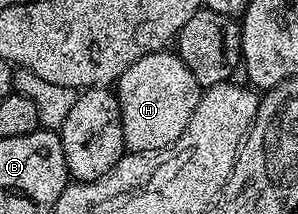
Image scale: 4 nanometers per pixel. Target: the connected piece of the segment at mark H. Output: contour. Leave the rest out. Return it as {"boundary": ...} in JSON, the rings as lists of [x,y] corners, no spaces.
{"boundary":[[[172,50],[139,57],[115,84],[126,148],[129,151],[162,151],[164,147],[171,147],[187,129],[202,90],[191,69],[187,69]]]}

